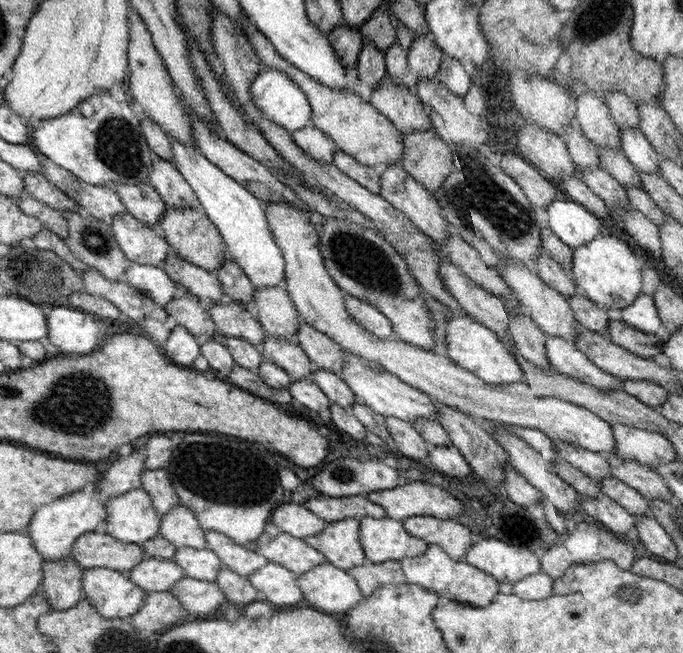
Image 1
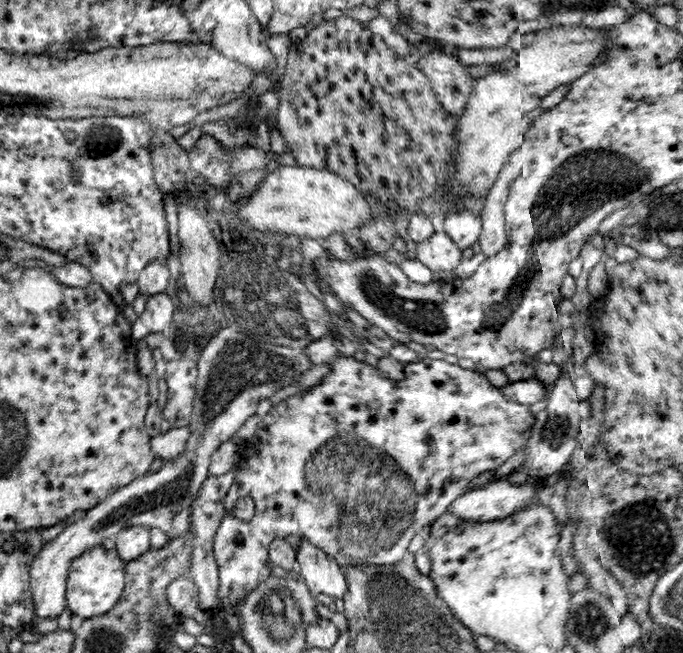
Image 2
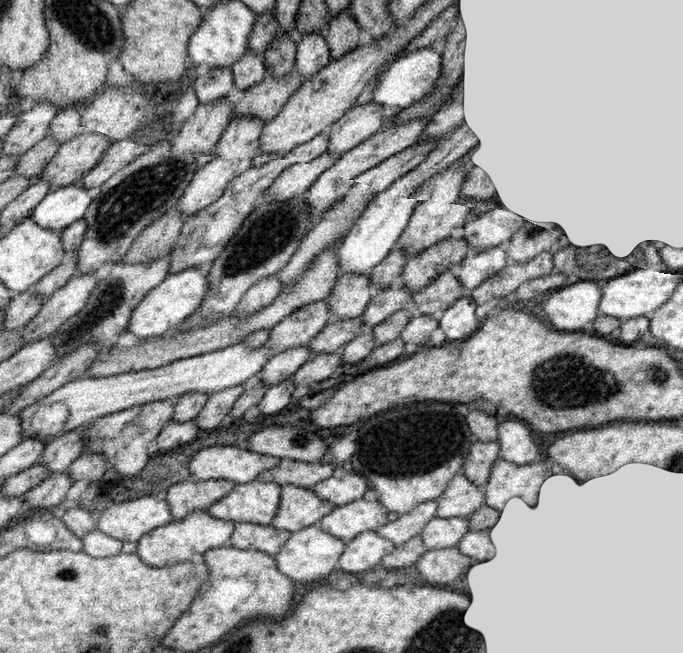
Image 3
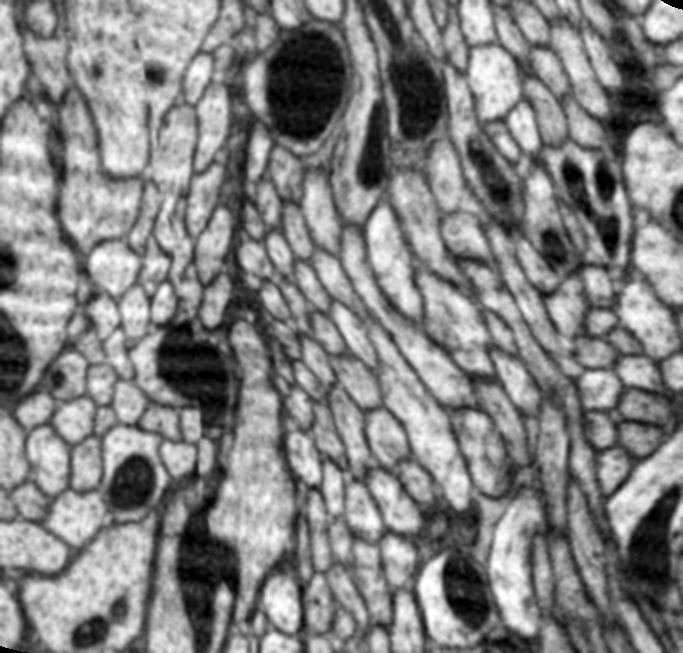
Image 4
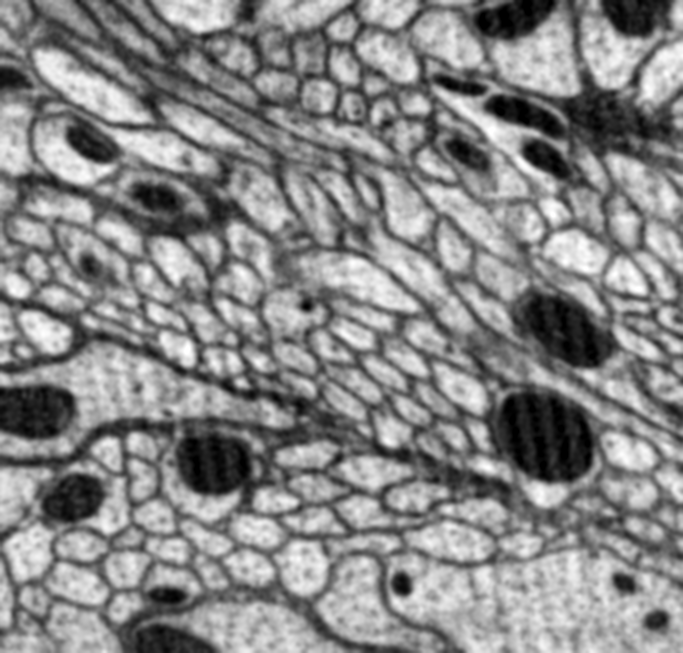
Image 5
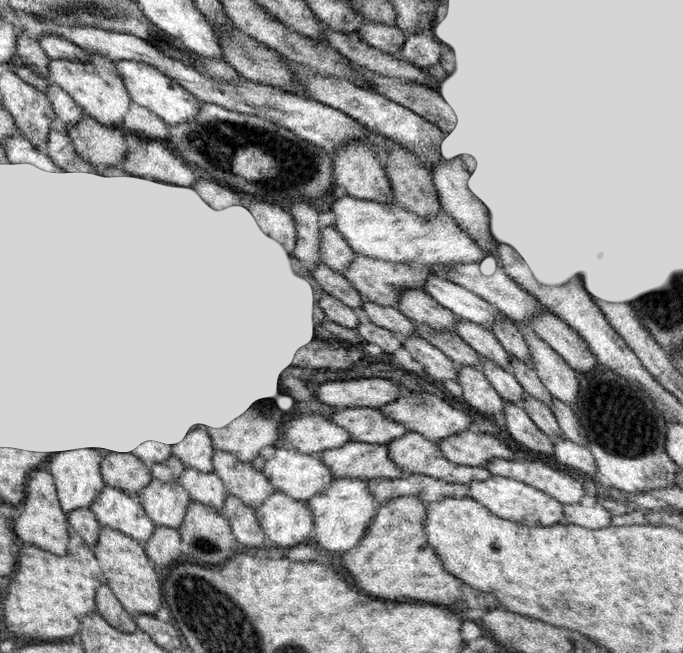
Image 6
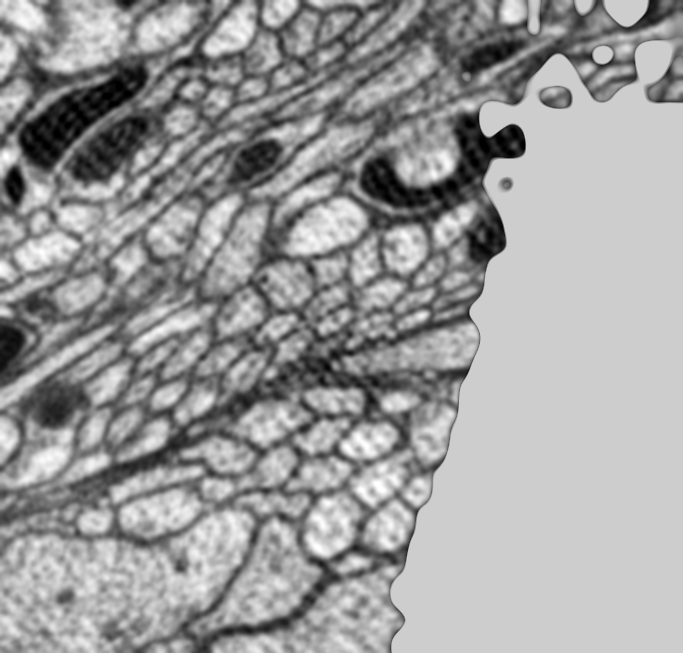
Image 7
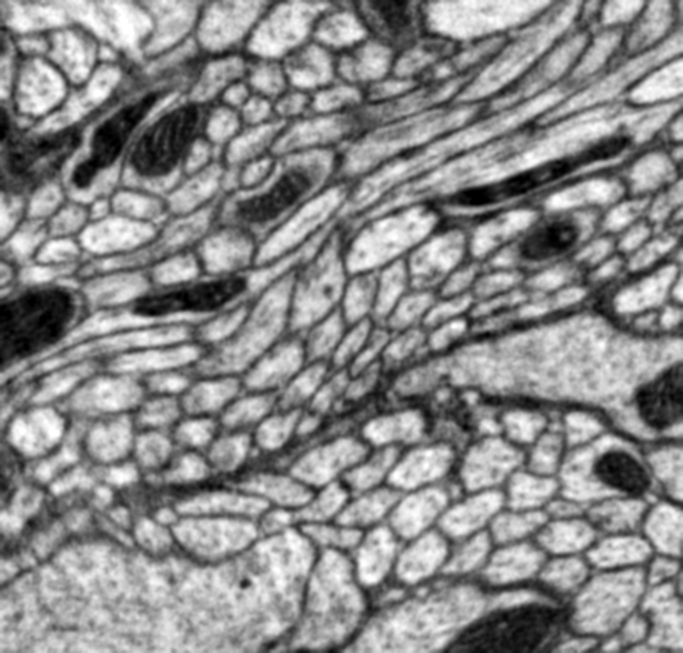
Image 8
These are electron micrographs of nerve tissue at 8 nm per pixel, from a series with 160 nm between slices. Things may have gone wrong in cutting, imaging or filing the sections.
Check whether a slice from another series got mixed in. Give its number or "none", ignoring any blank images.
2

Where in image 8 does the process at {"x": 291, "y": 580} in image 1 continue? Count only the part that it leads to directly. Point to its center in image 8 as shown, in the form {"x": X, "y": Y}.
{"x": 420, "y": 561}

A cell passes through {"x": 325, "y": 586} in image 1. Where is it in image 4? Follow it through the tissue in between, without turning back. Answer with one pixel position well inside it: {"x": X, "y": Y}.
{"x": 113, "y": 265}

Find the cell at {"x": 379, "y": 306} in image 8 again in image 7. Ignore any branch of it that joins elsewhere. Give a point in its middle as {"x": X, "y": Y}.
{"x": 364, "y": 262}

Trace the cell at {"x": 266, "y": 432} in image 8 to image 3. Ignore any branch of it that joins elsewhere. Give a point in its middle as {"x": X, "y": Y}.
{"x": 318, "y": 367}

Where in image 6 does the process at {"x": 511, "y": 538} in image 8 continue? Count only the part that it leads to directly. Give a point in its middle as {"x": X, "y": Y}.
{"x": 205, "y": 488}

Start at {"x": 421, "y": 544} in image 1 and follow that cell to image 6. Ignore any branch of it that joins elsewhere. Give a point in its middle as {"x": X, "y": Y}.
{"x": 417, "y": 455}

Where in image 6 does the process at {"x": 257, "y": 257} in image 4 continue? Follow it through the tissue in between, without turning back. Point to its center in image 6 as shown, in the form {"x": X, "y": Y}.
{"x": 479, "y": 393}

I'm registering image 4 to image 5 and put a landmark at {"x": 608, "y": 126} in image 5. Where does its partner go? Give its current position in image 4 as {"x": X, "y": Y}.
{"x": 611, "y": 101}

